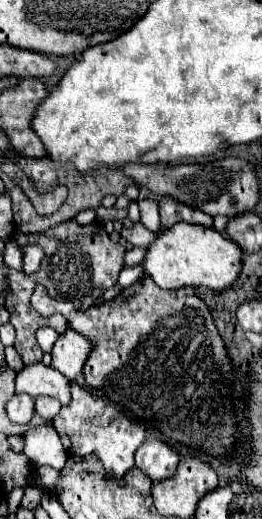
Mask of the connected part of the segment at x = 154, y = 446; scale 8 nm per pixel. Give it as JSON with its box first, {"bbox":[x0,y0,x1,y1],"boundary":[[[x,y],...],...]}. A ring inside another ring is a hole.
{"bbox":[136,437,178,481],"boundary":[[[148,437],[136,451],[136,467],[142,469],[152,481],[164,481],[176,473],[178,453],[162,441]]]}

